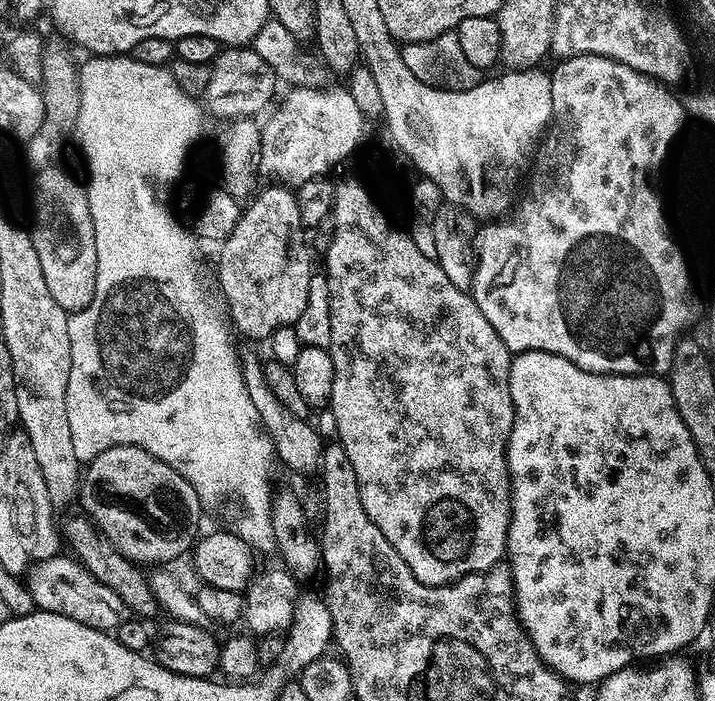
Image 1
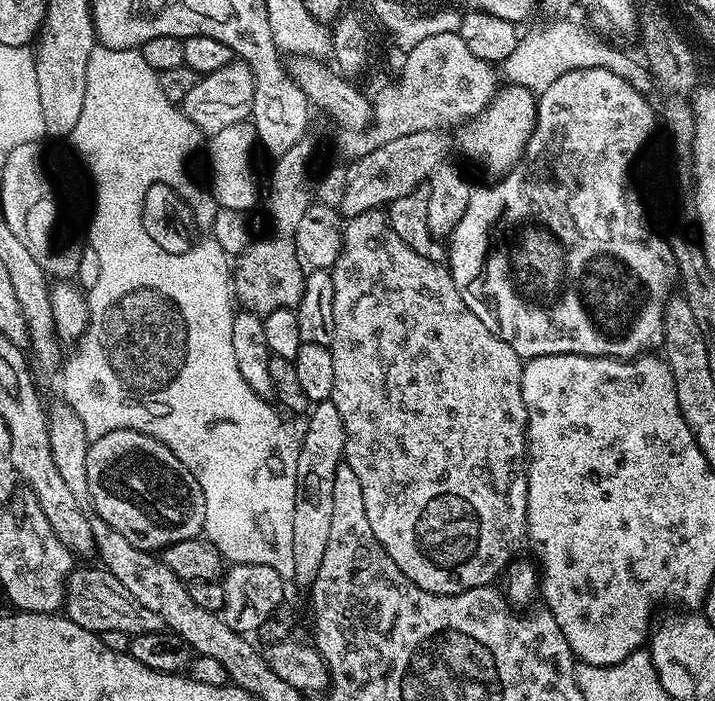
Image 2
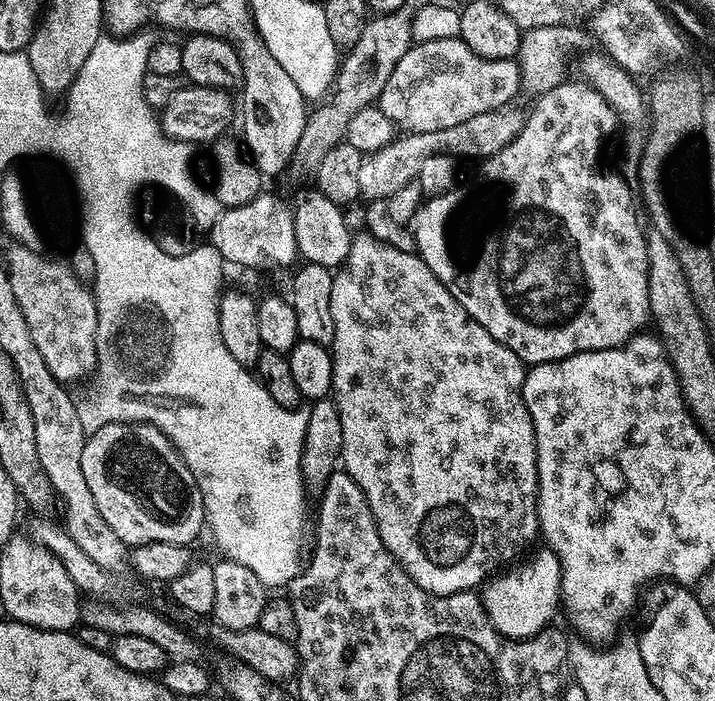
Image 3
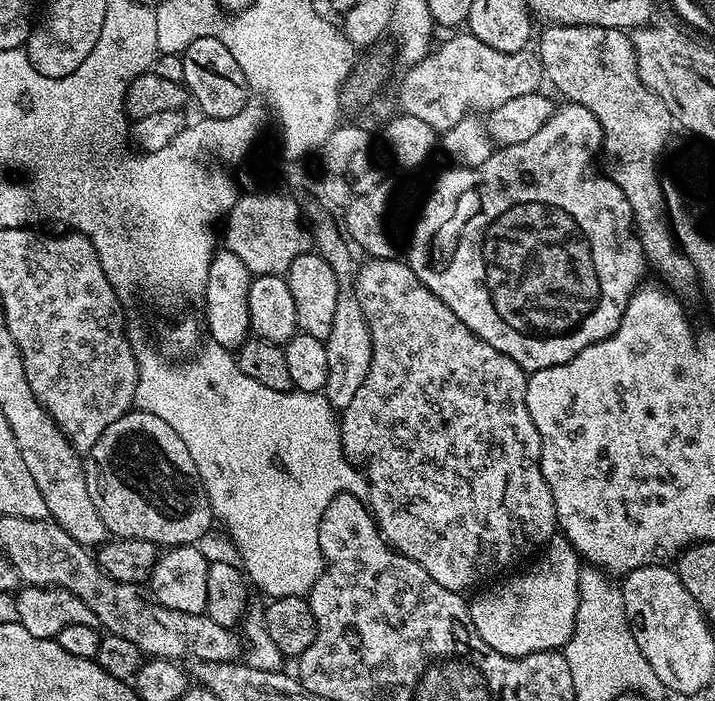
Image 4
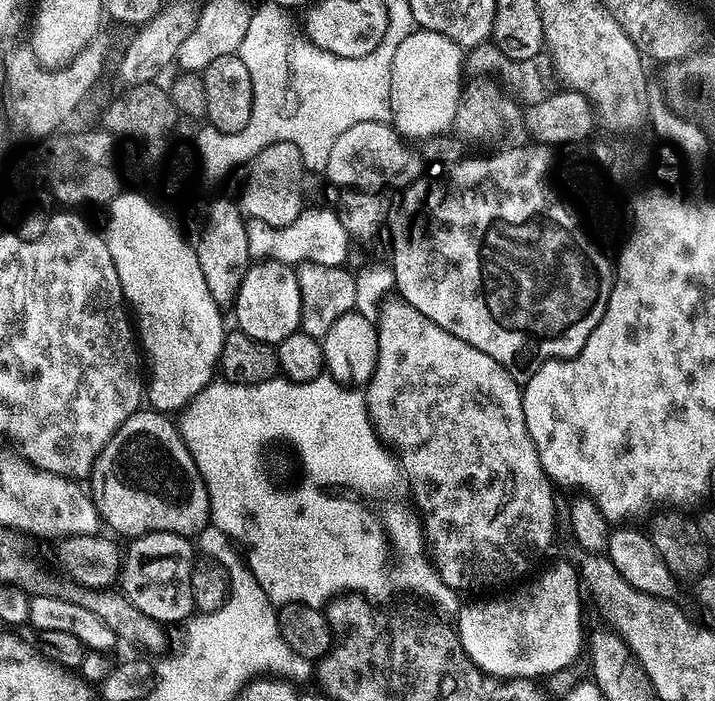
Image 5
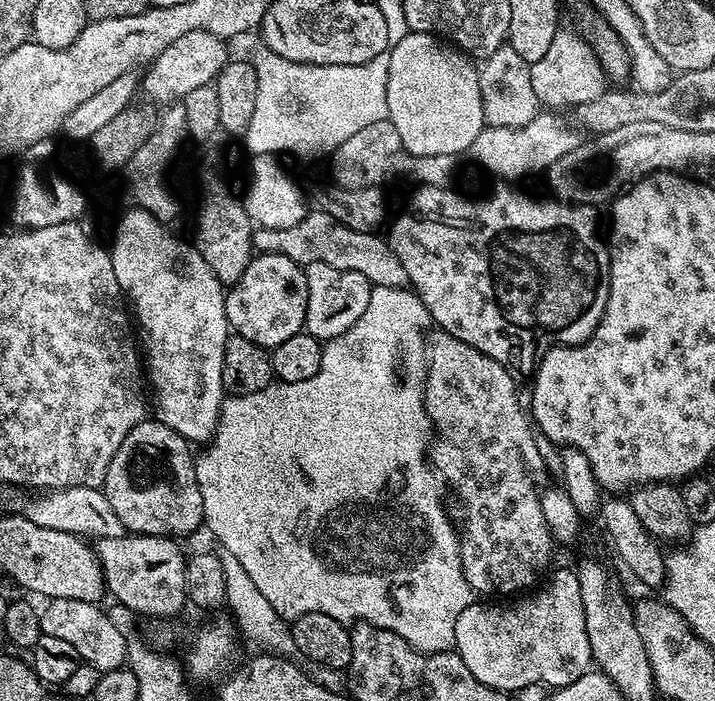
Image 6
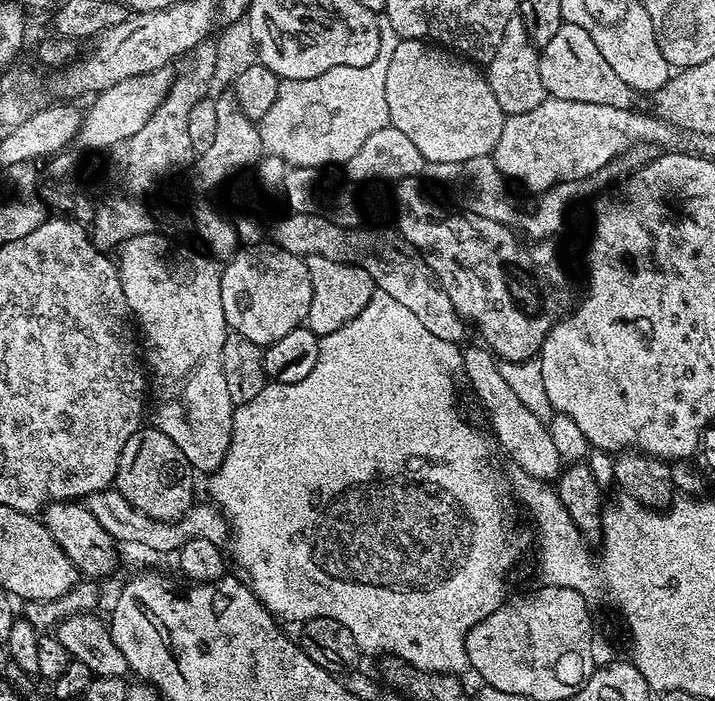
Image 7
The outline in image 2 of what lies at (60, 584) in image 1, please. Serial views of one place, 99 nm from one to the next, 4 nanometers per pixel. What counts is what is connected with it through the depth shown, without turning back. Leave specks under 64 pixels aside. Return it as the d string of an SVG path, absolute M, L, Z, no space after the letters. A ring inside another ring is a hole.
M76 566L68 575L68 582L64 585L63 606L68 619L97 634L106 630L122 630L122 634L129 638L138 634L165 631L162 618L158 618L154 610L146 610L146 606L142 606L142 602L138 602L134 594L130 594L130 590L126 590L126 586L122 586L118 578L114 578L114 574L110 574L103 567L95 567Z

